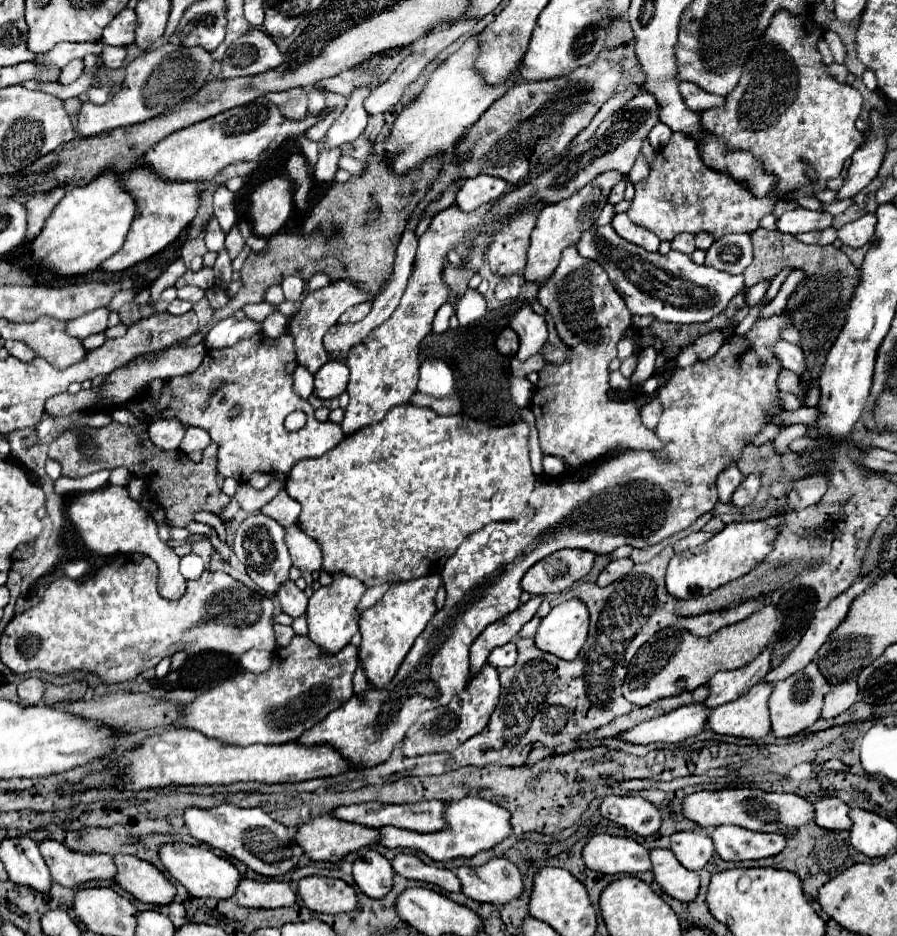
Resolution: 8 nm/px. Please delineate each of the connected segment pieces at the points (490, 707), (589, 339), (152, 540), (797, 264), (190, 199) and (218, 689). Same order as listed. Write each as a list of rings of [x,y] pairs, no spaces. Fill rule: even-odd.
[[[486,664],[472,678],[472,682],[466,686],[466,690],[462,690],[462,694],[454,696],[454,700],[450,700],[450,704],[446,708],[438,706],[430,712],[424,712],[418,718],[418,722],[410,728],[410,732],[406,734],[406,740],[402,742],[402,752],[406,756],[420,756],[420,754],[430,754],[430,752],[452,752],[452,750],[456,750],[470,736],[476,736],[486,728],[490,714],[494,712],[494,708],[498,704],[498,696],[500,696],[498,668]]]
[[[570,246],[562,252],[550,284],[540,288],[538,302],[552,314],[562,342],[572,350],[568,364],[548,364],[540,372],[540,380],[532,392],[528,408],[536,416],[542,452],[562,456],[570,466],[594,462],[622,448],[652,448],[662,452],[662,444],[654,432],[642,424],[636,404],[612,402],[608,398],[608,364],[616,358],[616,344],[632,324],[632,314],[610,284],[606,270],[596,260],[580,256],[576,246]]]
[[[108,484],[106,488],[98,488],[92,492],[80,492],[72,496],[68,502],[66,514],[70,522],[78,528],[82,542],[100,556],[110,556],[110,554],[146,554],[152,560],[156,560],[160,568],[160,592],[166,598],[178,598],[182,596],[186,588],[186,580],[182,578],[178,570],[180,558],[174,554],[174,550],[164,544],[158,538],[158,526],[152,520],[150,512],[138,504],[128,492],[126,486],[112,486]]]
[[[764,228],[754,230],[752,234],[754,260],[744,270],[744,284],[754,286],[762,280],[774,278],[782,268],[802,268],[808,276],[814,278],[810,284],[810,292],[798,292],[794,300],[788,300],[788,306],[794,310],[794,326],[802,336],[802,350],[810,360],[810,368],[822,372],[822,364],[826,360],[826,352],[838,336],[838,328],[842,328],[842,308],[846,308],[846,300],[850,292],[854,292],[854,284],[858,284],[858,268],[852,266],[848,256],[834,246],[812,246],[800,242],[792,234],[782,234],[778,230],[768,232]],[[802,318],[802,320],[798,320]]]
[[[138,166],[132,172],[126,174],[126,188],[134,192],[136,204],[138,204],[138,216],[134,218],[134,224],[130,226],[130,232],[126,236],[124,246],[110,256],[108,260],[102,262],[104,270],[118,272],[128,266],[134,266],[152,254],[164,250],[170,242],[176,240],[176,236],[182,232],[186,224],[192,222],[196,216],[198,204],[200,204],[200,192],[198,192],[198,182],[172,182],[172,180],[162,180],[154,168]]]
[[[294,636],[288,646],[278,650],[282,650],[282,658],[278,652],[270,670],[260,674],[236,674],[200,694],[186,706],[180,726],[242,746],[282,744],[298,740],[304,730],[310,730],[314,724],[324,720],[354,694],[352,676],[356,670],[358,650],[352,644],[342,648],[338,654],[326,656],[308,636]]]

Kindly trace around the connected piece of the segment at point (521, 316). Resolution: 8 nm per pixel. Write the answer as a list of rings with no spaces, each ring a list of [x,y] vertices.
[[[524,306],[520,312],[516,312],[516,316],[510,320],[510,326],[520,336],[520,350],[516,354],[516,358],[520,362],[524,362],[536,354],[540,350],[540,346],[544,346],[548,340],[548,330],[546,330],[544,318],[540,314],[536,314],[530,306]]]

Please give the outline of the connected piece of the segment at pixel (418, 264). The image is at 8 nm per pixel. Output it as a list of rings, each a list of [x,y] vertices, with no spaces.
[[[452,204],[442,212],[438,212],[432,218],[428,230],[418,238],[414,270],[408,280],[408,288],[400,300],[400,306],[384,324],[374,328],[362,342],[352,346],[346,358],[346,366],[350,370],[350,380],[348,380],[350,404],[340,424],[344,434],[352,434],[362,426],[380,422],[386,416],[384,414],[386,410],[410,402],[410,396],[416,392],[416,382],[418,382],[420,342],[432,330],[432,320],[436,310],[450,296],[450,288],[444,282],[444,264],[448,252],[456,248],[456,244],[464,238],[464,234],[468,234],[470,230],[482,224],[486,212],[490,212],[490,204],[484,204],[470,212],[462,212],[456,204]]]

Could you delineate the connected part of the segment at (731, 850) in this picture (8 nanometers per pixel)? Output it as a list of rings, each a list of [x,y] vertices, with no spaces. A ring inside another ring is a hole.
[[[716,826],[710,834],[714,850],[722,860],[758,860],[776,856],[784,850],[786,838],[782,834],[754,832],[740,826]]]

